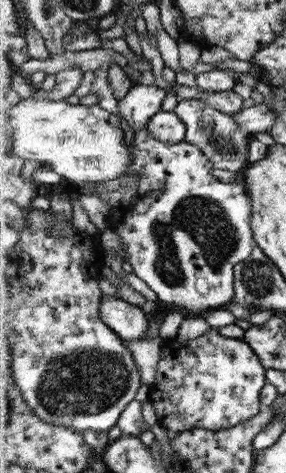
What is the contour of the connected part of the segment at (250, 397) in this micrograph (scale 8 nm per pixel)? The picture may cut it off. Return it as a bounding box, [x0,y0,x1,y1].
[150,328,267,433]

